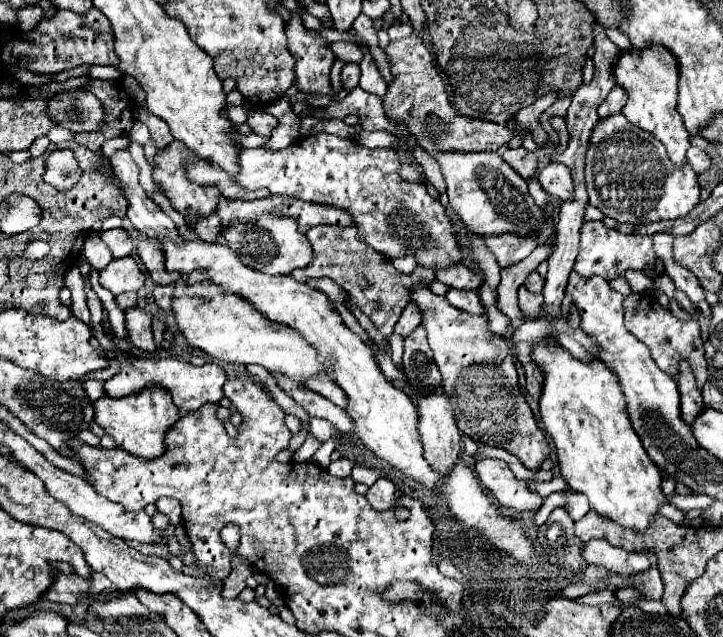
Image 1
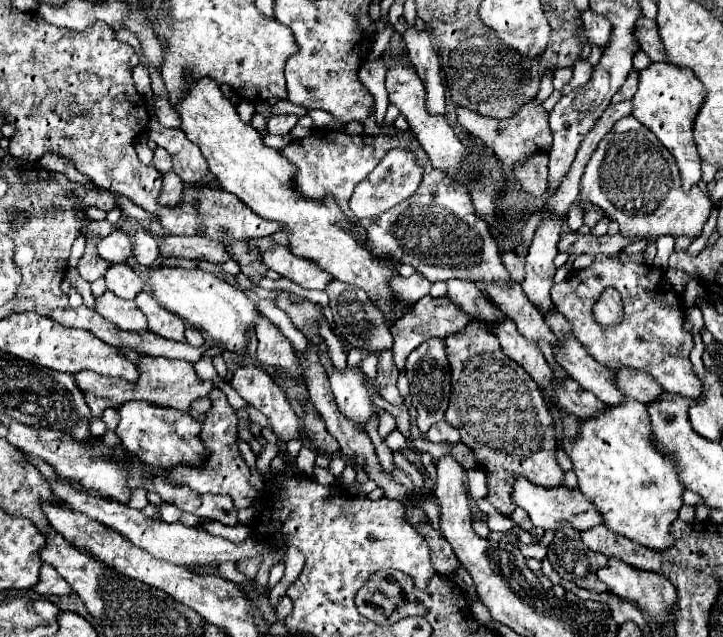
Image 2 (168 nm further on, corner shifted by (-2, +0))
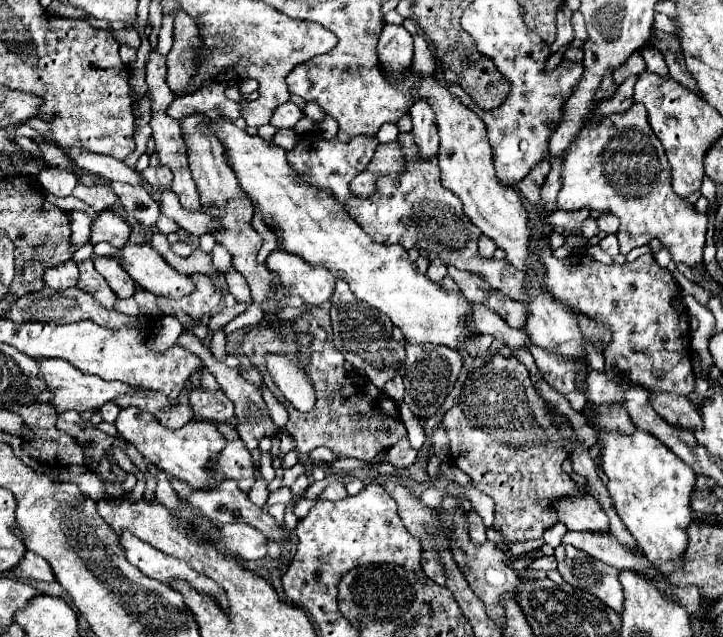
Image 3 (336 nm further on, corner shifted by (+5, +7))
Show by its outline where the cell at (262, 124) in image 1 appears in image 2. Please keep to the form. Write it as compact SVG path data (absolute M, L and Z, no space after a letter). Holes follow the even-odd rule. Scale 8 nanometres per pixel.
M288 114L272 116L268 120L268 124L266 124L266 130L268 130L268 134L280 134L280 136L284 136L284 134L288 134L294 128L296 122L298 122L298 116L288 116Z

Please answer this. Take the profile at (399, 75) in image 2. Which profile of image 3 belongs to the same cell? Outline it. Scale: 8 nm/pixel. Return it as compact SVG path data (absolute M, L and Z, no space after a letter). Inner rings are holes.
M383 25L379 39L379 59L391 79L399 79L413 61L413 37L403 25Z

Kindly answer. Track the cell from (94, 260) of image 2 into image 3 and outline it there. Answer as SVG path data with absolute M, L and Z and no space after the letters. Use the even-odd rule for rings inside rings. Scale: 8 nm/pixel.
M67 261L67 263L51 267L51 269L45 269L45 273L43 273L45 285L55 289L55 291L75 287L77 279L79 279L79 269L77 269L77 265L73 261Z

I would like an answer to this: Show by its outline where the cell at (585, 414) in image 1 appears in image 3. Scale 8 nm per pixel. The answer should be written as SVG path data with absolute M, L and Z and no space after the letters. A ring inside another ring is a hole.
M603 431L601 443L601 467L609 477L607 489L613 505L629 533L635 537L639 549L649 561L655 561L663 573L679 569L683 553L687 549L687 527L693 521L691 493L695 489L695 473L689 465L683 465L675 453L671 453L659 439L645 431L633 435L617 435Z

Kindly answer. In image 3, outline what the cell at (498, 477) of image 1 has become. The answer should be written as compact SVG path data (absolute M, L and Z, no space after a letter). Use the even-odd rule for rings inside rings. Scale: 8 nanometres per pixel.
M591 493L559 501L557 513L559 521L565 523L571 531L589 531L589 533L609 531L609 519Z

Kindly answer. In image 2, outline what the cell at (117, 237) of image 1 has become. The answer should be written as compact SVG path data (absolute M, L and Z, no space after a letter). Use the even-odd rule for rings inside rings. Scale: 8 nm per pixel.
M114 230L114 232L108 234L104 240L98 242L96 250L98 250L98 254L100 254L104 260L108 260L108 262L112 262L112 264L116 264L116 262L126 262L126 258L128 258L130 252L132 252L132 242L130 242L130 236L128 236L128 234L124 234L122 230Z

